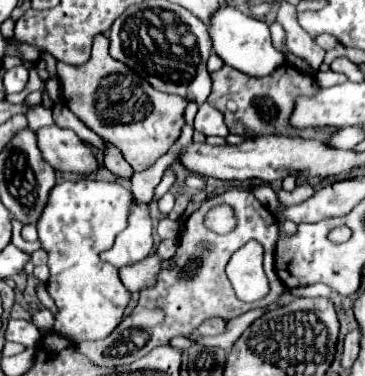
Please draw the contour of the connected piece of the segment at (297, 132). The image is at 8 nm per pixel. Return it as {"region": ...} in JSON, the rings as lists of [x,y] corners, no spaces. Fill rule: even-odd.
{"region":[[[289,63],[277,67],[271,75],[265,75],[265,77],[249,77],[229,65],[223,65],[223,69],[215,71],[211,75],[211,79],[213,79],[213,91],[207,99],[207,103],[223,113],[229,133],[237,133],[237,135],[245,135],[245,137],[289,135],[289,137],[329,141],[331,135],[339,131],[335,127],[309,127],[309,129],[291,127],[289,117],[295,109],[295,99],[301,95],[303,97],[315,95],[319,85],[311,75],[297,71]]]}

